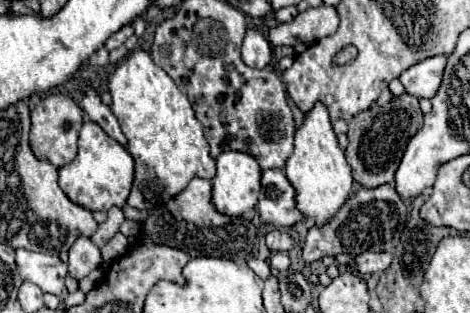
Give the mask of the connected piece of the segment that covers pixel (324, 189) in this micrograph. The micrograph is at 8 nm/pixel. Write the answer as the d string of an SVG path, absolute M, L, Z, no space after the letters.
M315 102L315 106L305 114L303 124L295 130L295 150L287 158L285 174L297 190L297 208L301 208L305 218L315 220L315 224L325 224L325 220L329 220L329 216L333 216L333 212L337 212L337 208L341 208L349 198L353 188L351 168L337 144L327 106L323 102Z

